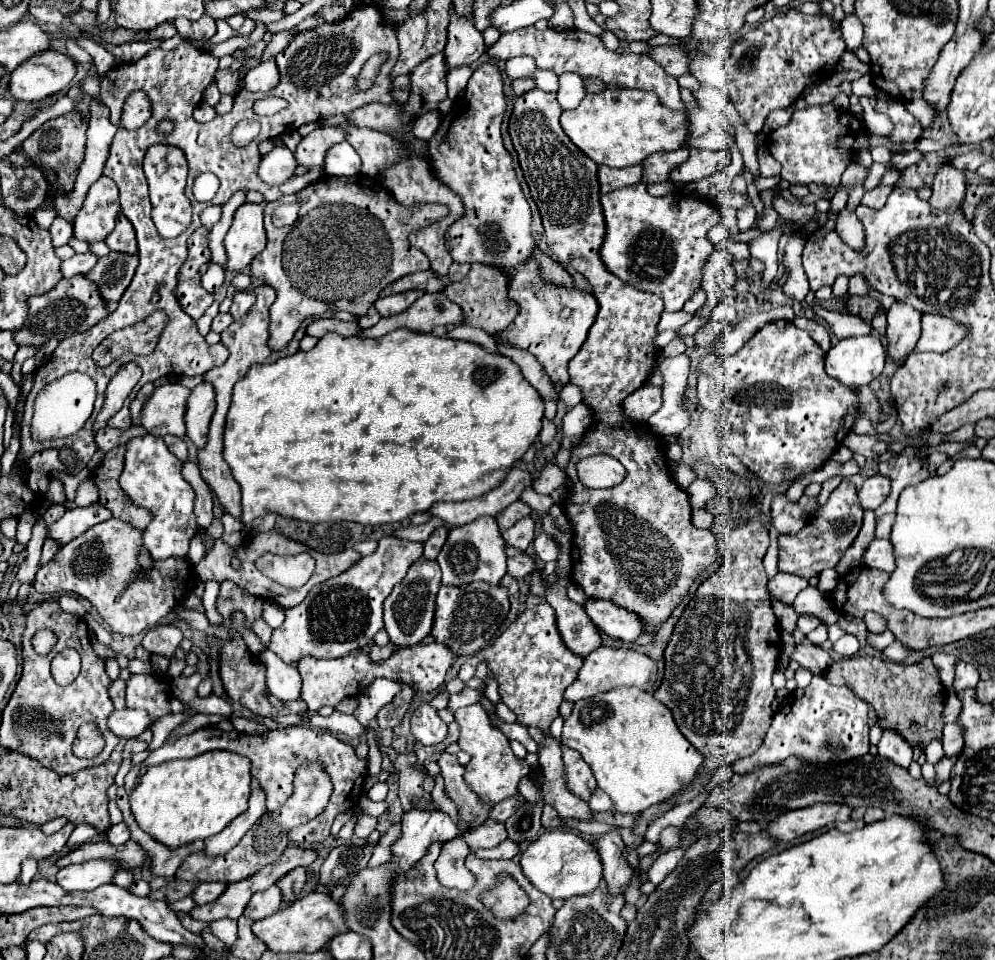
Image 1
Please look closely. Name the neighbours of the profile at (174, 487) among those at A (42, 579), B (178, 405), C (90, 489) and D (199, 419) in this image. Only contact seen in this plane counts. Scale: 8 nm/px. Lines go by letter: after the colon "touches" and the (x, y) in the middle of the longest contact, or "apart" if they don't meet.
A: touches (168, 557)
B: touches (155, 435)
C: apart
D: apart

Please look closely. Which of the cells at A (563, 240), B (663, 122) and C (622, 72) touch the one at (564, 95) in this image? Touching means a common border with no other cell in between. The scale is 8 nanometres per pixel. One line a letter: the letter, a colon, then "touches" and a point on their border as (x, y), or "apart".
A: touches (558, 102)
B: touches (578, 104)
C: touches (571, 72)

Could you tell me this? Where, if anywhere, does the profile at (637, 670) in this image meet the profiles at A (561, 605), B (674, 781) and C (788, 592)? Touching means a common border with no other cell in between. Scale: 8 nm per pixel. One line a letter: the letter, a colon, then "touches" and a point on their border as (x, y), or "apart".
A: touches (592, 651)
B: touches (615, 688)
C: apart

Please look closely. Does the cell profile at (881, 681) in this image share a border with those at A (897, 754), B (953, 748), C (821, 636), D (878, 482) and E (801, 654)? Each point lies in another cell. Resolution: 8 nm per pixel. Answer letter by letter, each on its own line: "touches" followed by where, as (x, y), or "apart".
A: touches (901, 733)
B: touches (942, 731)
C: apart
D: apart
E: touches (826, 669)

